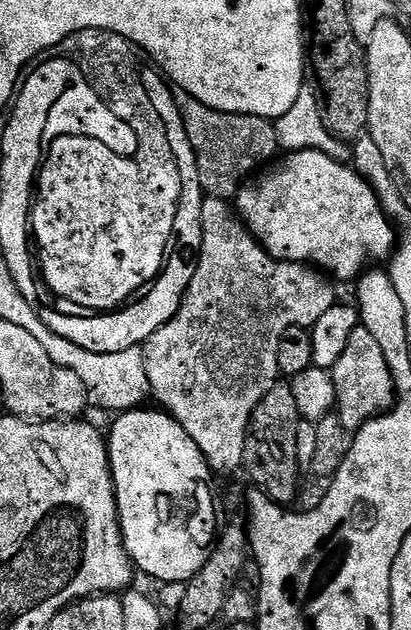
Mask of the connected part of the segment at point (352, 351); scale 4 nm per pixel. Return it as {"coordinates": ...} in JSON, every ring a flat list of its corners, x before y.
{"coordinates":[[363,327,351,331,351,339,347,339,347,351,339,355,339,363,331,371,333,381,337,387,336,412,339,414,343,427,350,431,362,429,369,421,373,421,382,413,388,413,395,404,395,382,393,372,387,363,387,355,383,355,383,347,379,345,379,339,371,331]]}

